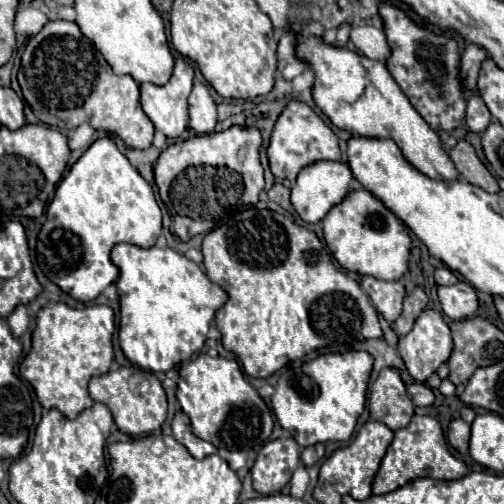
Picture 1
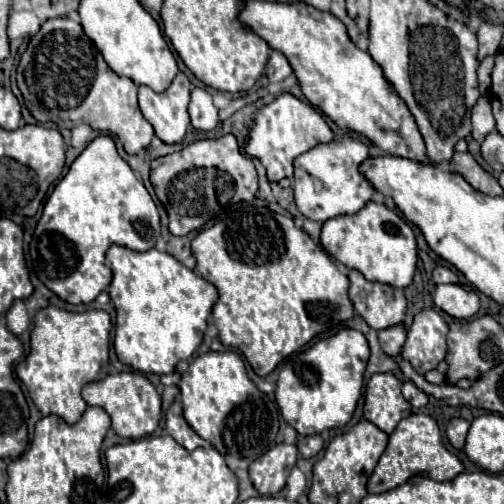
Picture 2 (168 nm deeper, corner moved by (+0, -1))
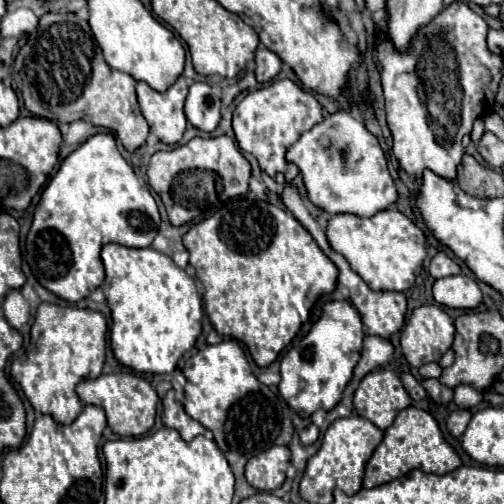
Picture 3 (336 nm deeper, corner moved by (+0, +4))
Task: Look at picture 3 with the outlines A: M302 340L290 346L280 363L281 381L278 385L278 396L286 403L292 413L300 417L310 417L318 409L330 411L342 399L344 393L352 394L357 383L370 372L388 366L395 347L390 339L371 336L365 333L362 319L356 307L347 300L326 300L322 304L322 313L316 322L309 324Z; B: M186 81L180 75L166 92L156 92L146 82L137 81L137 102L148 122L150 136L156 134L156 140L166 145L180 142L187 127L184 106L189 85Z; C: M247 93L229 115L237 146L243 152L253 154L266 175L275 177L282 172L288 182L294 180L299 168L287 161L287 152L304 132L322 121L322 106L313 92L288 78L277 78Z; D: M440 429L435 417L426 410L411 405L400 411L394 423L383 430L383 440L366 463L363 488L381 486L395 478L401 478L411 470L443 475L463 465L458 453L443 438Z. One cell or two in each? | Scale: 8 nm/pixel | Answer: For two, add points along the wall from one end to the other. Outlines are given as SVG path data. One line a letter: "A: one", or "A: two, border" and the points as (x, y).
A: two, border (366, 334), (362, 340), (359, 359), (344, 389), (345, 392)
B: one
C: one
D: one

